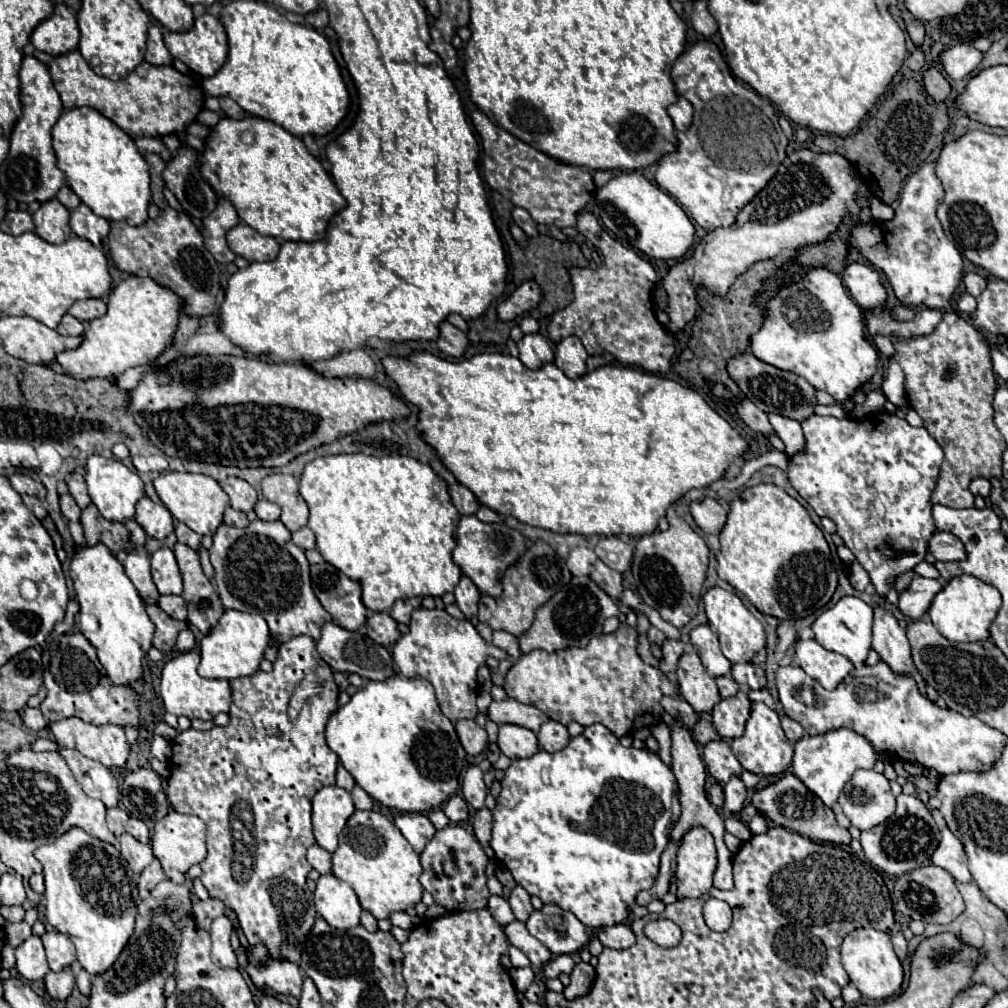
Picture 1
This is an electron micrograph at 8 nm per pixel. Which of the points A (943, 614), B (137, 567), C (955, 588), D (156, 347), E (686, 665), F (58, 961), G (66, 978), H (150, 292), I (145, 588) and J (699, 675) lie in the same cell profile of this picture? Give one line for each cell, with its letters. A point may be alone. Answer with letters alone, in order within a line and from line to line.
A C
B I
D H
E J
F
G

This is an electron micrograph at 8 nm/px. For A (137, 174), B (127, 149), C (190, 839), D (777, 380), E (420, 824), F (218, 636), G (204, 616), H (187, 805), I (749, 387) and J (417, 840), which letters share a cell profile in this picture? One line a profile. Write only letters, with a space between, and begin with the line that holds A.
A B
C
D I
E J
F
G
H

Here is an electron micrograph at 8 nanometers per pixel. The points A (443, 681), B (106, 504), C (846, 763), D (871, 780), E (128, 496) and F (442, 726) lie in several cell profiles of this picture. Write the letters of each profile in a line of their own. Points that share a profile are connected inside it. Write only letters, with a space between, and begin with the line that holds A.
A
B E
C
D
F

